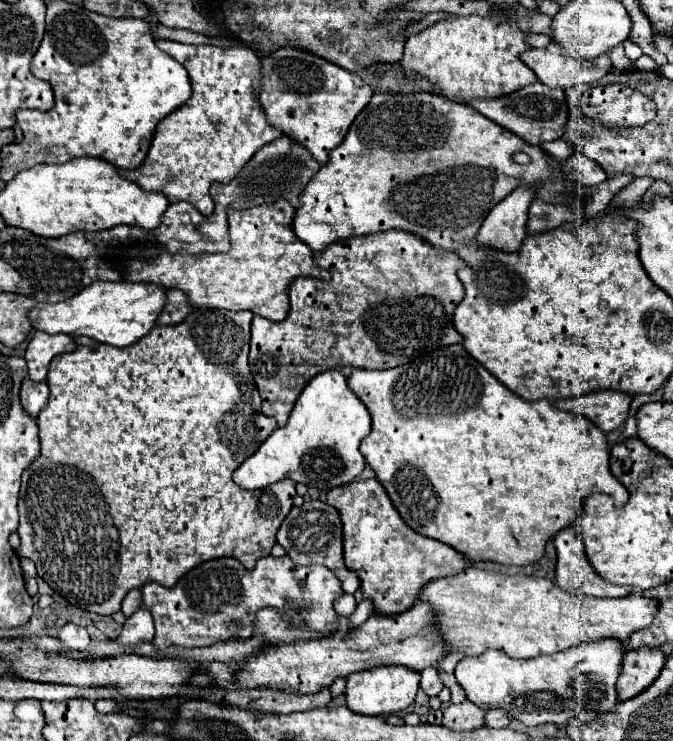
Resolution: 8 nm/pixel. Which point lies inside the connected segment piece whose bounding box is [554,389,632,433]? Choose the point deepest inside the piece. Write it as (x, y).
(608, 409)

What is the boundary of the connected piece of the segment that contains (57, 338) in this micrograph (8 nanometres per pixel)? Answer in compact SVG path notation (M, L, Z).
M36 331L28 343L26 349L26 363L28 363L28 375L32 381L42 383L48 373L48 365L52 357L60 353L68 353L76 349L76 343L70 335L48 335L42 331Z

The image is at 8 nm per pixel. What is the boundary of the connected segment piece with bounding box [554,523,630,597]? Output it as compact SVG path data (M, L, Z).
M570 523L554 537L558 551L556 565L556 585L562 591L580 591L590 597L626 597L630 595L628 587L618 587L604 581L588 563L582 539L576 527Z

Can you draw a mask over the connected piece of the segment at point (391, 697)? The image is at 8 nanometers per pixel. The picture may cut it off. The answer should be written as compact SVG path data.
M376 667L368 671L358 671L348 677L348 685L344 691L346 703L350 711L360 715L392 715L404 711L416 697L420 683L420 673L404 667Z

